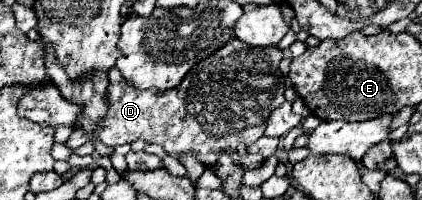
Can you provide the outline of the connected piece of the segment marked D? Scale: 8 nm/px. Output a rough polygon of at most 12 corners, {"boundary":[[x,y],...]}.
{"boundary":[[231,39],[177,87],[135,89],[109,69],[91,133],[143,139],[213,167],[263,135],[285,103],[279,47]]}

